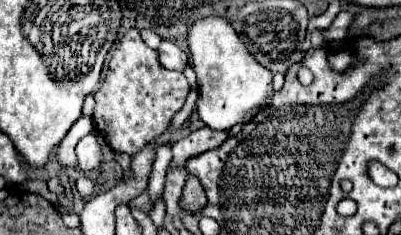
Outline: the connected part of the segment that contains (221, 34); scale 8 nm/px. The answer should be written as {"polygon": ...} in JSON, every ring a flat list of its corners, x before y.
{"polygon":[[211,16,197,20,189,30,189,50,199,84,197,114,205,126,211,130,229,130,235,124,249,122,269,104,269,96,273,96,273,72,251,58,225,18]]}

